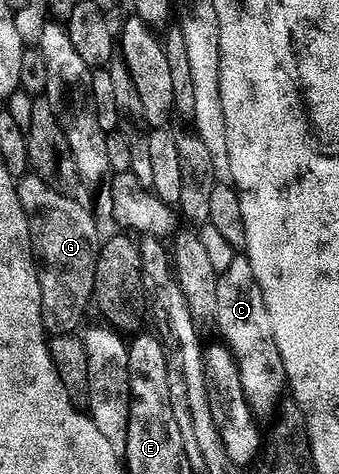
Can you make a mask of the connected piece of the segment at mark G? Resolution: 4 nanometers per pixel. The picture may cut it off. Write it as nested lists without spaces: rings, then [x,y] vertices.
[[[27,175],[17,182],[16,188],[20,207],[24,207],[24,215],[28,219],[30,242],[34,248],[34,260],[38,267],[38,283],[42,296],[42,325],[50,335],[74,333],[86,313],[86,304],[89,306],[94,296],[94,272],[100,244],[94,217],[74,198],[74,195],[53,189],[39,177]]]

